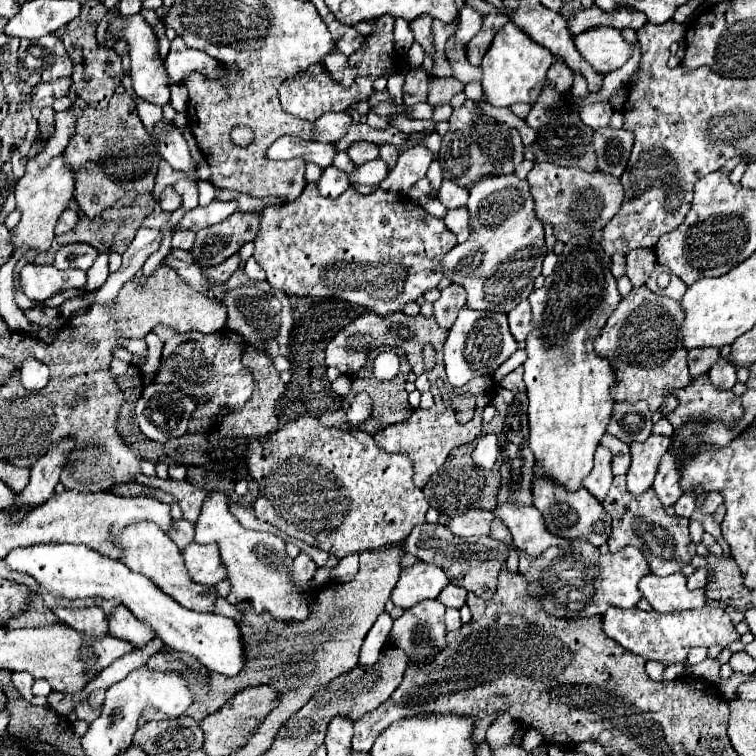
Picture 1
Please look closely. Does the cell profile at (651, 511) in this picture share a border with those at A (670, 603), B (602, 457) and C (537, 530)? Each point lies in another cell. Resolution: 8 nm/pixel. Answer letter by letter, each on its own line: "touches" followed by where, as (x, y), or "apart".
A: touches (665, 575)
B: touches (608, 489)
C: apart

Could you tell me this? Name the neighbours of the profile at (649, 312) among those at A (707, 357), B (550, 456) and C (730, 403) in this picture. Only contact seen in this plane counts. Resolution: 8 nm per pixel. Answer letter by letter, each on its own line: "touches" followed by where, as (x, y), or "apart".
A: touches (687, 365)
B: touches (605, 355)
C: touches (676, 388)

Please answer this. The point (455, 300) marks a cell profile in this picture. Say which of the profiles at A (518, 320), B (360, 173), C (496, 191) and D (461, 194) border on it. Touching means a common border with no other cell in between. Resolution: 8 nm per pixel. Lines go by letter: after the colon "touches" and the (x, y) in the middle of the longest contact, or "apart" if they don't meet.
A: apart
B: apart
C: touches (464, 289)
D: apart

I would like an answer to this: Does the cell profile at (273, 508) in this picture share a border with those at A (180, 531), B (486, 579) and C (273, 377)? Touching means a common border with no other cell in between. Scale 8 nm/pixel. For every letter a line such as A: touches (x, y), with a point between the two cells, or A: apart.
A: apart
B: touches (411, 531)
C: touches (267, 433)

